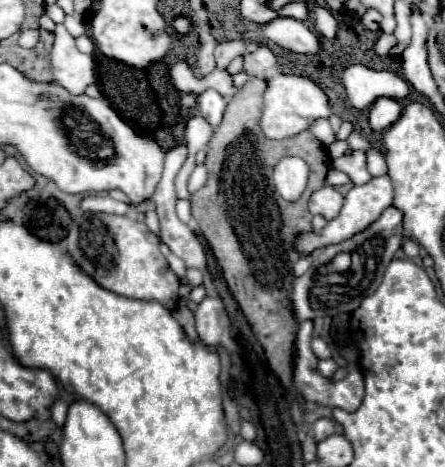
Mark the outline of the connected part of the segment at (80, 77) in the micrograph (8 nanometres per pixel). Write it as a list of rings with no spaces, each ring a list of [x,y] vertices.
[[[64,24],[56,26],[54,36],[56,40],[54,40],[50,58],[52,58],[56,84],[64,86],[70,94],[76,94],[76,96],[84,94],[86,88],[96,82],[92,56],[82,54],[76,48],[76,40],[64,28]]]

